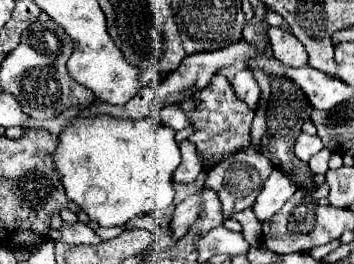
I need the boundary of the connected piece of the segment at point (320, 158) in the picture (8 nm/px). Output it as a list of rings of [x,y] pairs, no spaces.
[[[323,148],[321,152],[317,152],[311,160],[309,160],[309,168],[315,172],[315,174],[325,174],[327,172],[327,162],[331,158],[331,152],[327,148]]]

